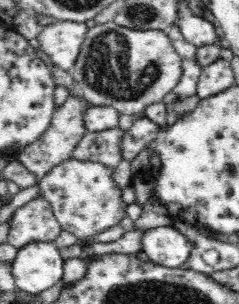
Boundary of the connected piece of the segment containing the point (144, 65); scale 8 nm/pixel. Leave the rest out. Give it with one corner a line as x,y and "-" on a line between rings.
109,21
89,28
70,73
90,106
112,106
120,114
133,115
173,92
183,75
181,64
170,37
162,30
129,29

